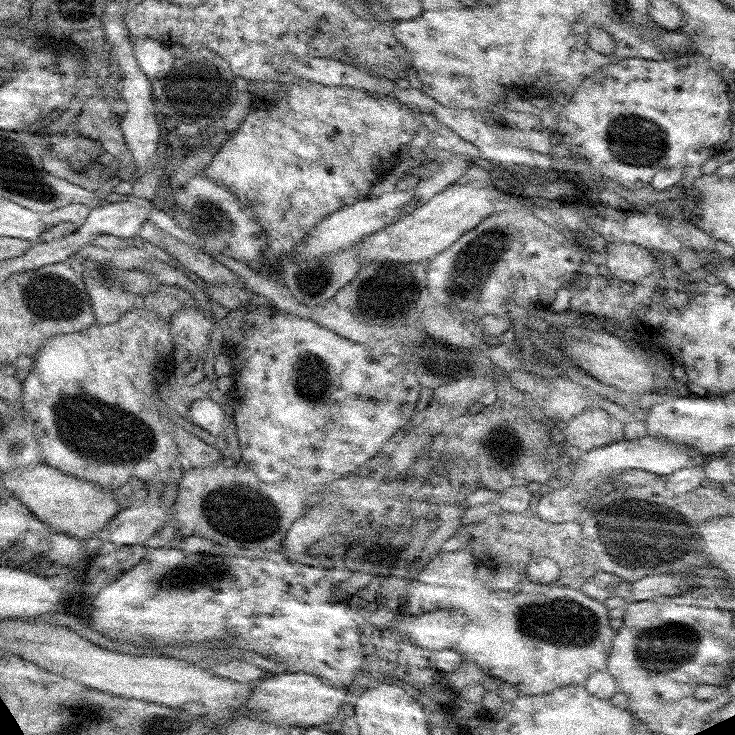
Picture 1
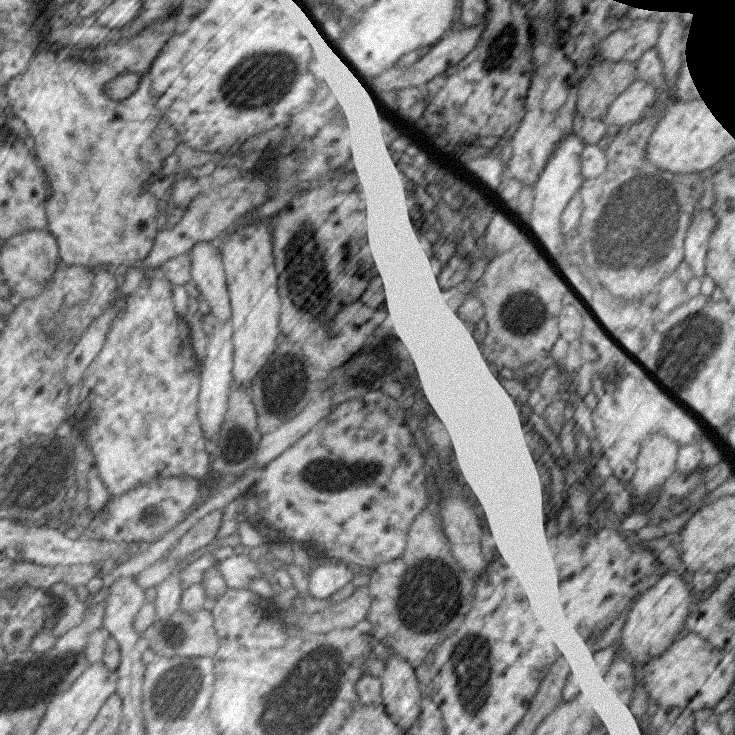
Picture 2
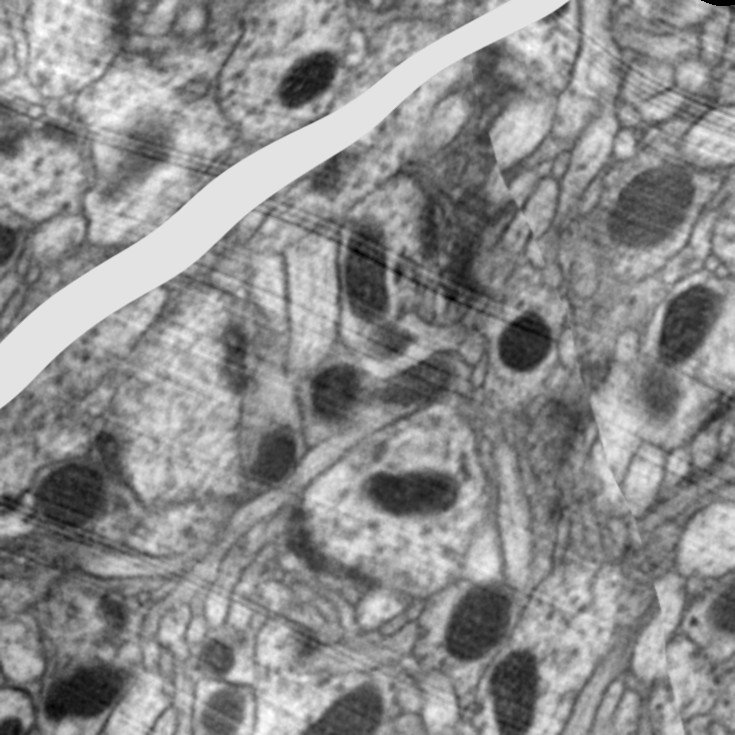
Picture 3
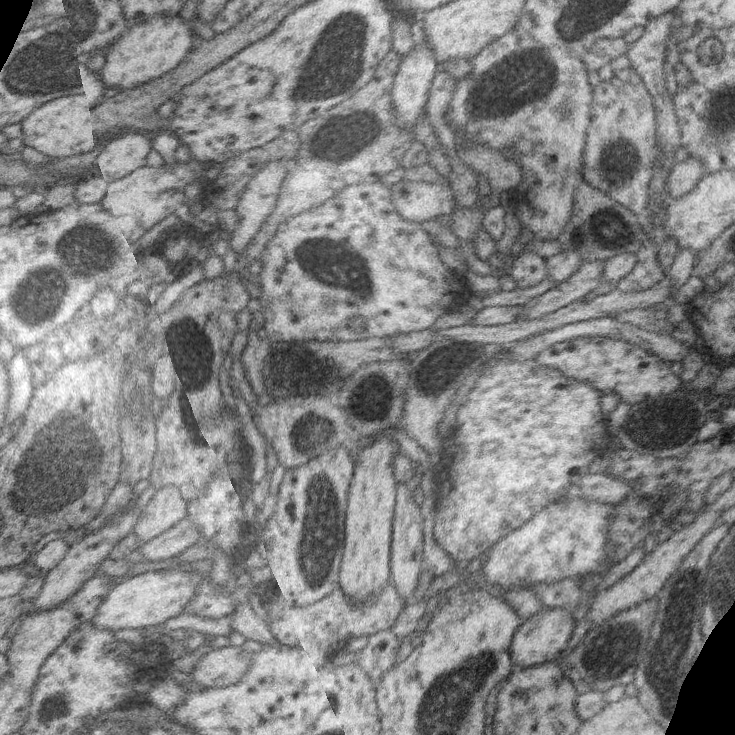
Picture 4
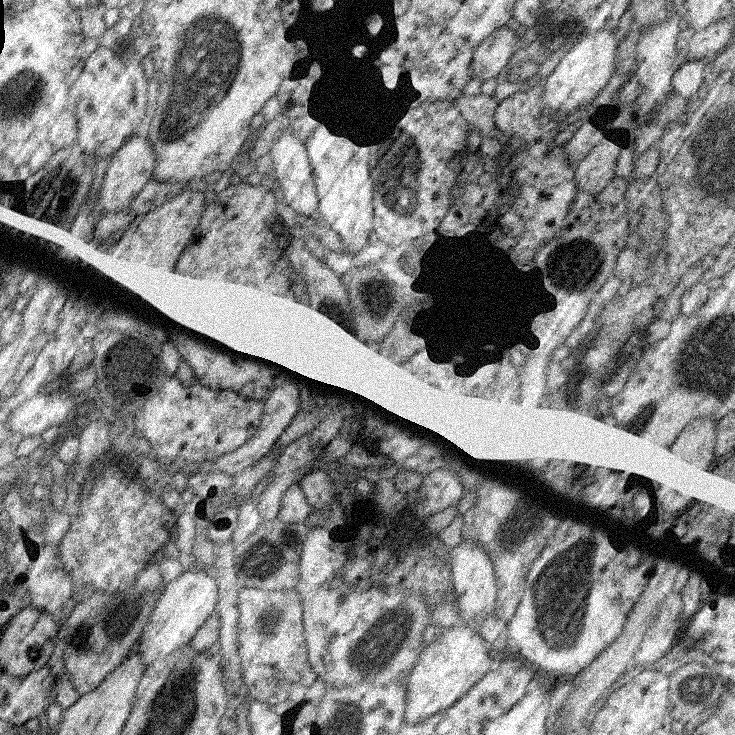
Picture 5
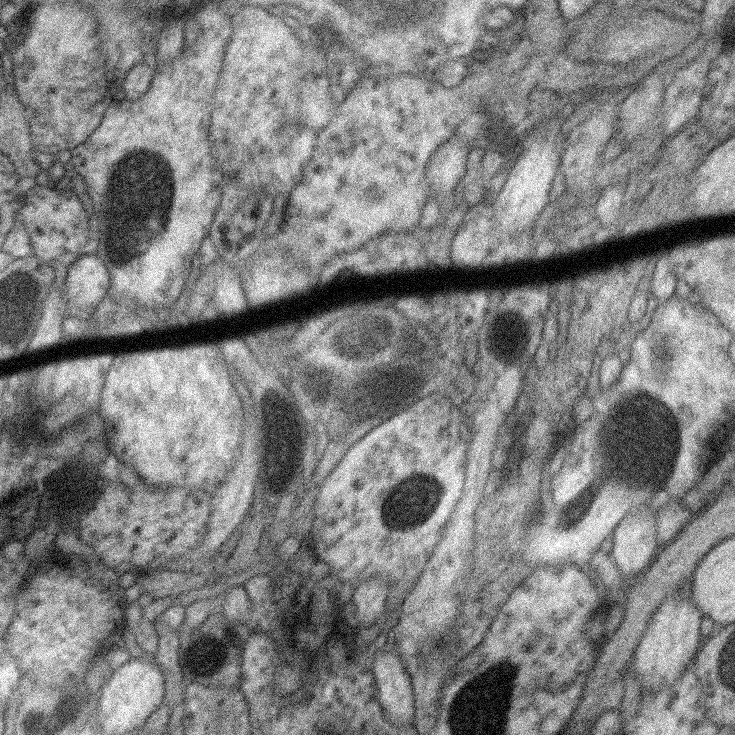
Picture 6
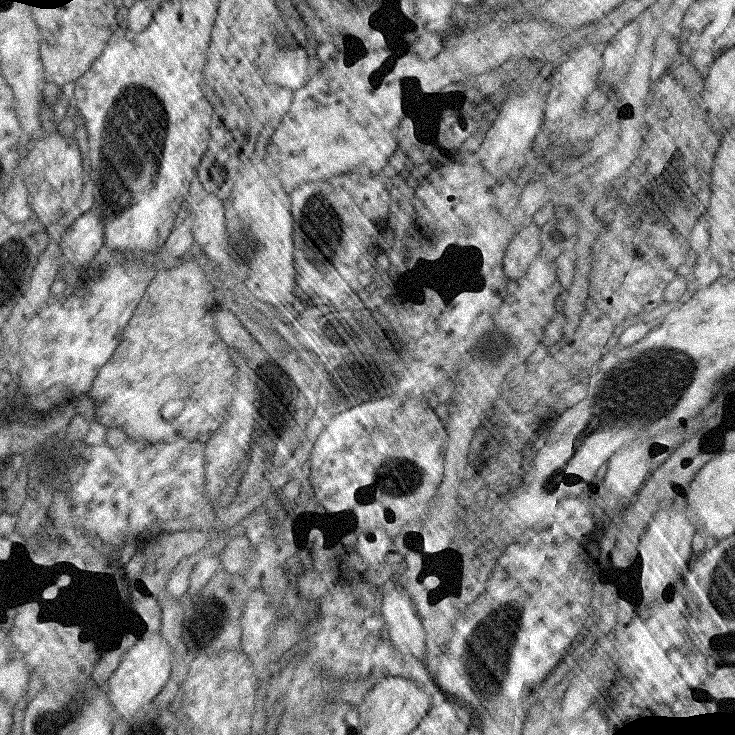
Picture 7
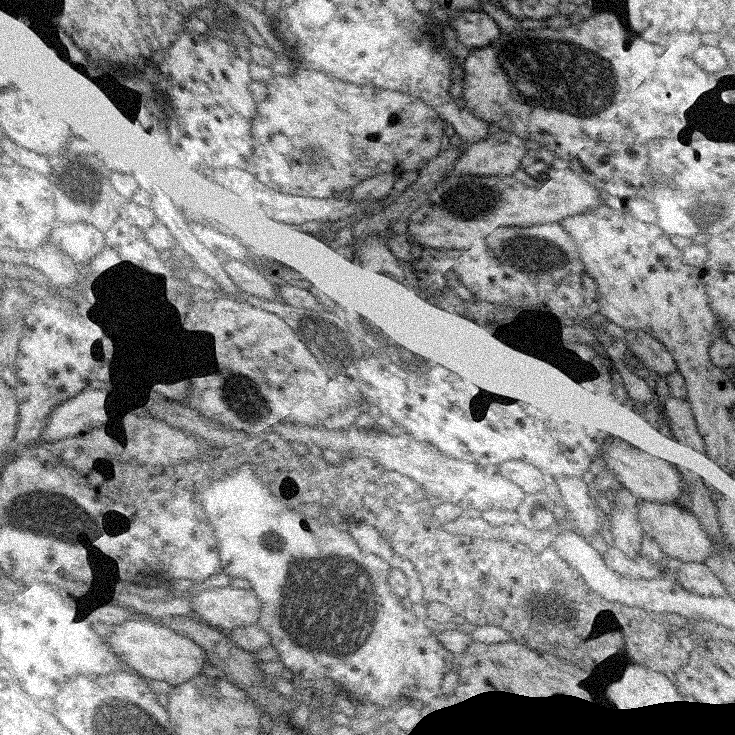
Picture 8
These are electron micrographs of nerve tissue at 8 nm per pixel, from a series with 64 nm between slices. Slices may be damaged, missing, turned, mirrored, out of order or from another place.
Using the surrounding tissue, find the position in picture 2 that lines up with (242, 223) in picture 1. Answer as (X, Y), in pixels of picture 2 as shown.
(169, 491)

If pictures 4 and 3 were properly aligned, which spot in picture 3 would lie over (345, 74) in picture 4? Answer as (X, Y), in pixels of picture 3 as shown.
(501, 684)

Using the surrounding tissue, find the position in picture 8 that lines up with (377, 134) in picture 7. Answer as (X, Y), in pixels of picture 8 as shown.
(628, 306)

